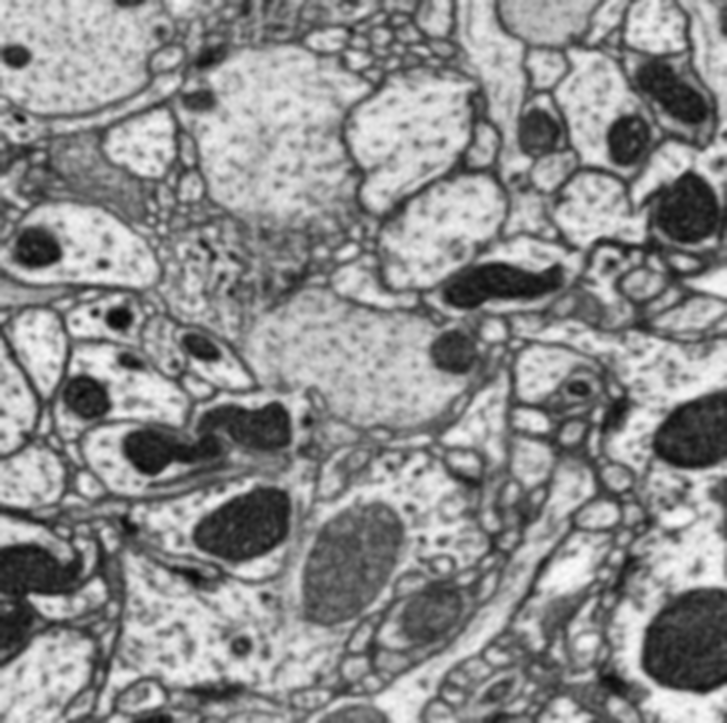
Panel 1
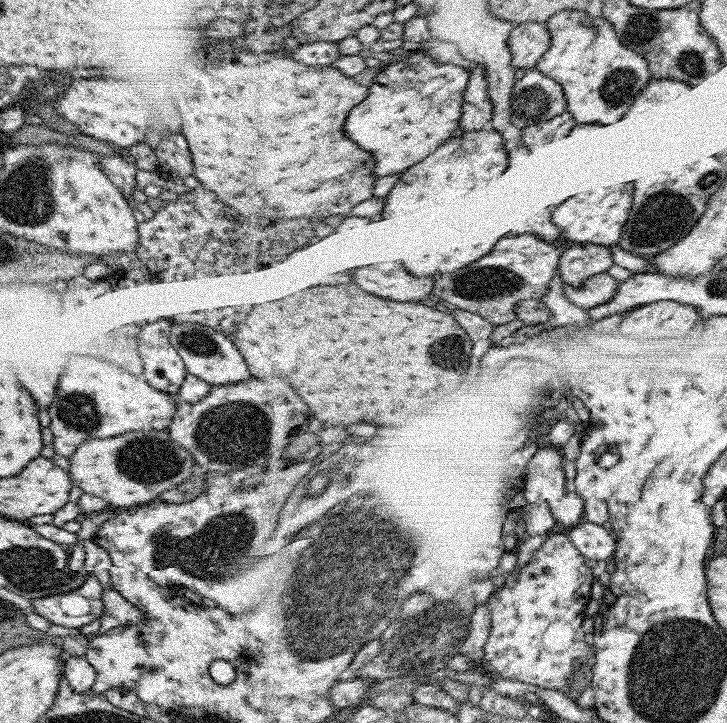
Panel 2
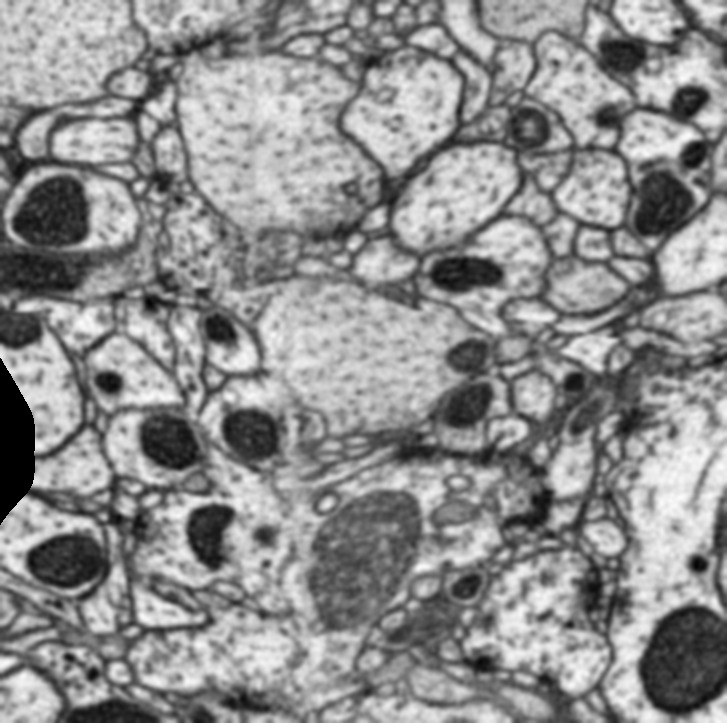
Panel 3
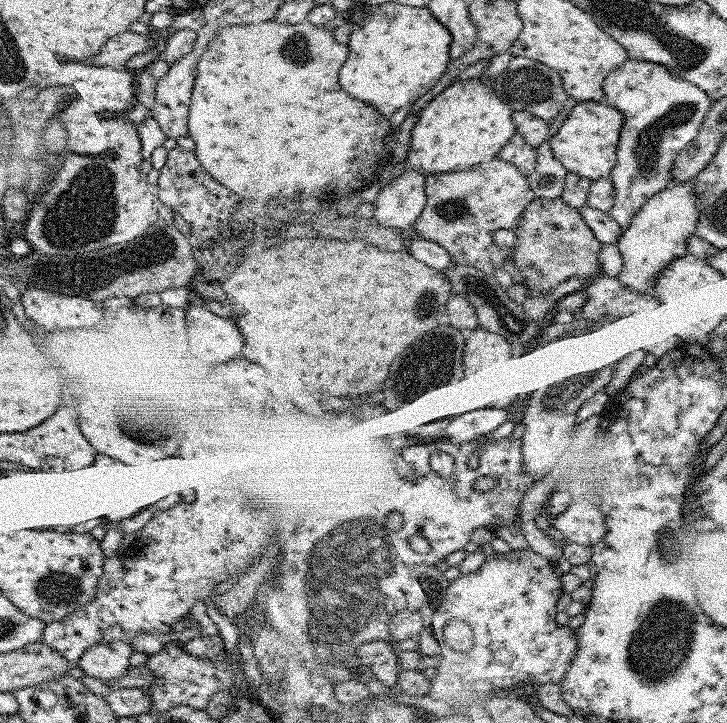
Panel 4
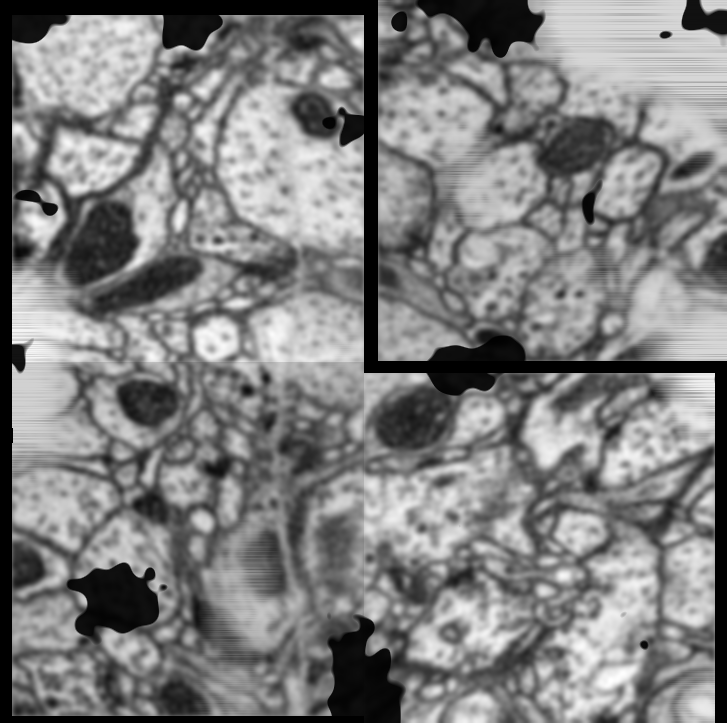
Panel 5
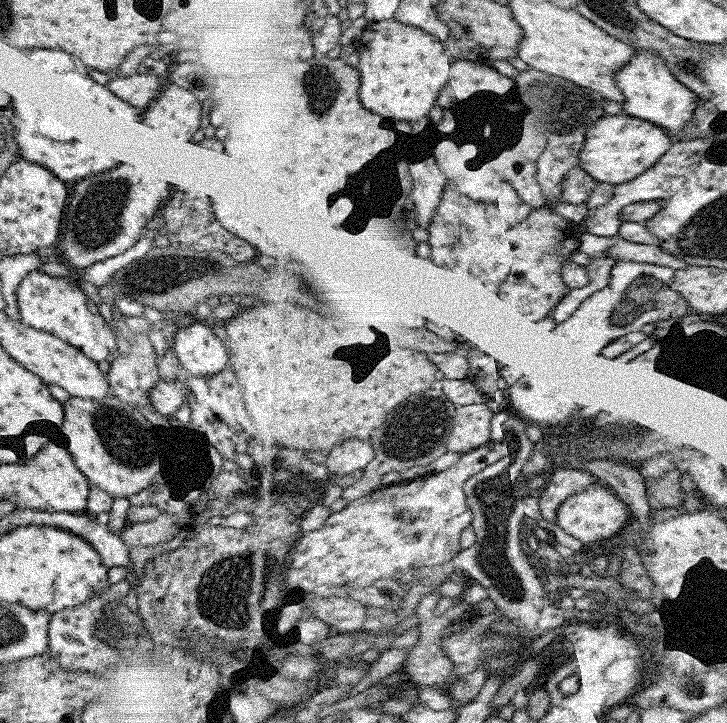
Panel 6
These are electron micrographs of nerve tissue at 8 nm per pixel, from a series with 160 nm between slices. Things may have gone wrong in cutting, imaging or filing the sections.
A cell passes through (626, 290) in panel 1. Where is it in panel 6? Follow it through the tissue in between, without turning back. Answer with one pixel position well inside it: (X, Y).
(526, 280)

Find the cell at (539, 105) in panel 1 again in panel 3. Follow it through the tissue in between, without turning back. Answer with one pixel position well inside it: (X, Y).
(531, 127)

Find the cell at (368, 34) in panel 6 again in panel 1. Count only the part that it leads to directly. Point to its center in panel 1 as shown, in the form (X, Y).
(418, 130)

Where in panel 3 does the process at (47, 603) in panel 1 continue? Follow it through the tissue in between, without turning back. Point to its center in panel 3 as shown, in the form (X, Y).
(106, 610)

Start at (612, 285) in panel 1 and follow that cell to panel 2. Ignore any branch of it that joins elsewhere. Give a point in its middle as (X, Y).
(581, 262)

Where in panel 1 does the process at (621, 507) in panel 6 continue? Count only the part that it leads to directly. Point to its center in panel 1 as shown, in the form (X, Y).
(605, 513)

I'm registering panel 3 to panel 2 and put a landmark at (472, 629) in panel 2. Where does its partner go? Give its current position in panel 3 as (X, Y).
(480, 611)

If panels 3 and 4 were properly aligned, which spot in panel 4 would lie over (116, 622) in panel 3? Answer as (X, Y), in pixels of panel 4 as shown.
(106, 654)

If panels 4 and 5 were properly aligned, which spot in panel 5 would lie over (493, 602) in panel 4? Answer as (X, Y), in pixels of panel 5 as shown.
(483, 602)

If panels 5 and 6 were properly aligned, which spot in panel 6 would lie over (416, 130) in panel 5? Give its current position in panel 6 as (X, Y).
(394, 89)

